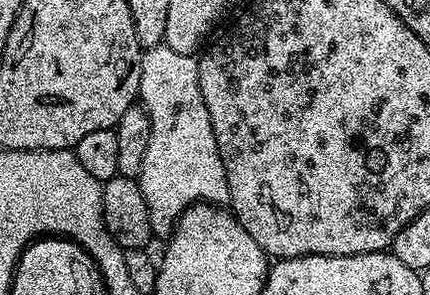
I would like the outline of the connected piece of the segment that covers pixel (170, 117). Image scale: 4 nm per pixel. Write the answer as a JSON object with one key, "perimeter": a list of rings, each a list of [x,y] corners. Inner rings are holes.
{"perimeter":[[[162,43],[155,48],[148,48],[143,52],[141,58],[141,82],[139,83],[138,99],[141,106],[149,114],[149,122],[151,123],[151,133],[149,134],[149,146],[145,149],[145,162],[141,162],[141,174],[137,177],[141,194],[145,194],[145,206],[149,206],[149,218],[151,219],[152,237],[162,238],[170,237],[171,232],[175,229],[175,224],[179,221],[179,215],[192,204],[214,204],[223,206],[230,201],[229,182],[225,174],[225,166],[221,162],[221,154],[217,150],[217,138],[213,134],[213,122],[209,118],[209,110],[205,106],[205,98],[201,94],[201,86],[199,85],[199,61],[195,56],[189,54],[177,54],[177,50],[167,47]]]}

